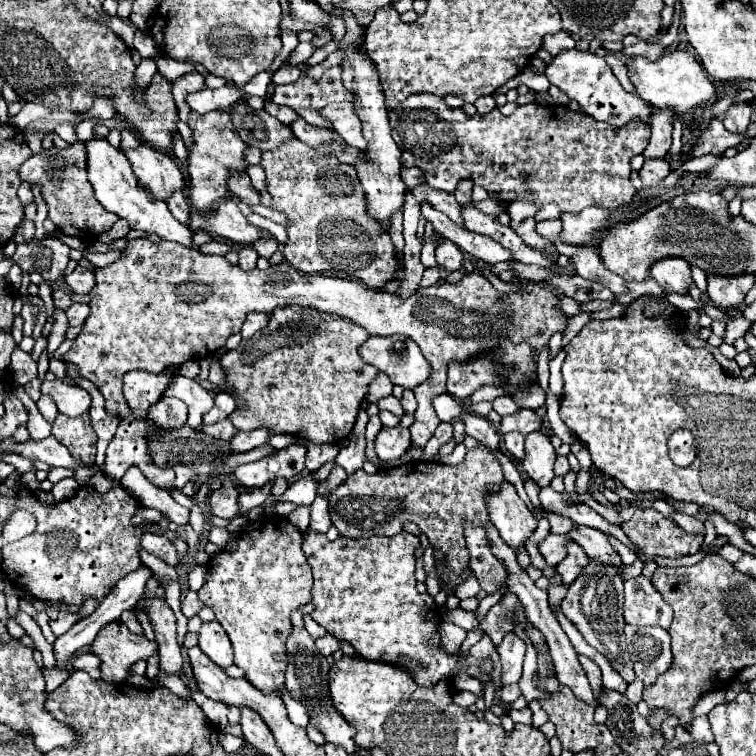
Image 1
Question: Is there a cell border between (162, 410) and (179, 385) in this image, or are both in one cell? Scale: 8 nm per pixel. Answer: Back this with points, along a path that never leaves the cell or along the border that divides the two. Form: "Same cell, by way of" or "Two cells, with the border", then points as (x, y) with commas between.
Two cells, with the border (163, 397), (175, 397), (187, 405), (189, 410), (187, 423)

